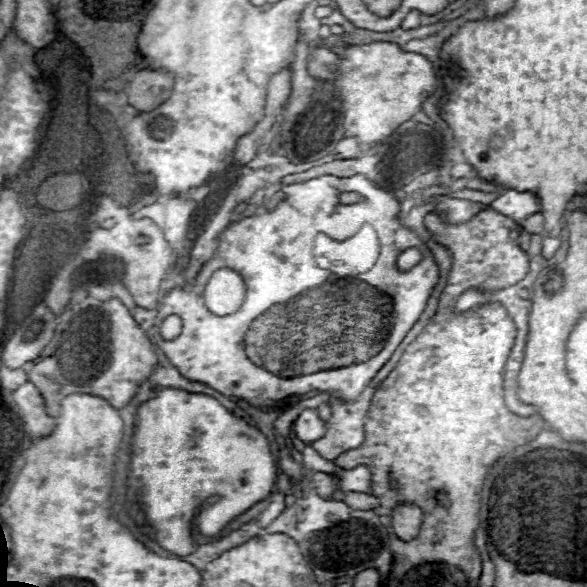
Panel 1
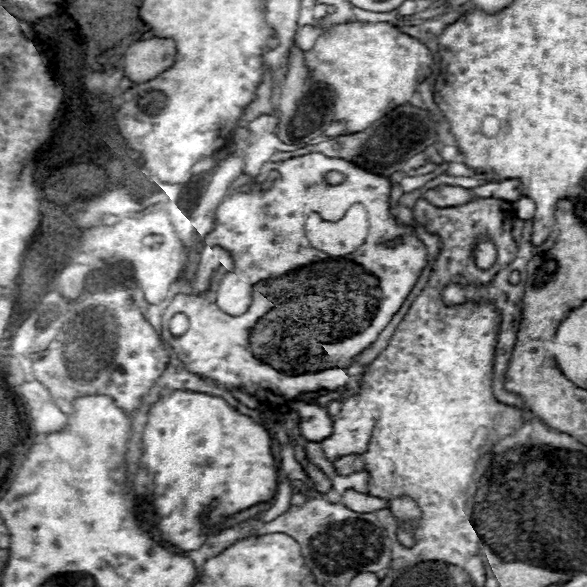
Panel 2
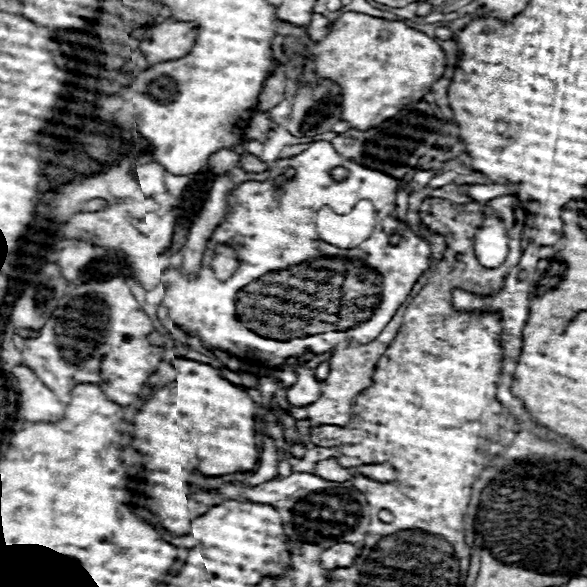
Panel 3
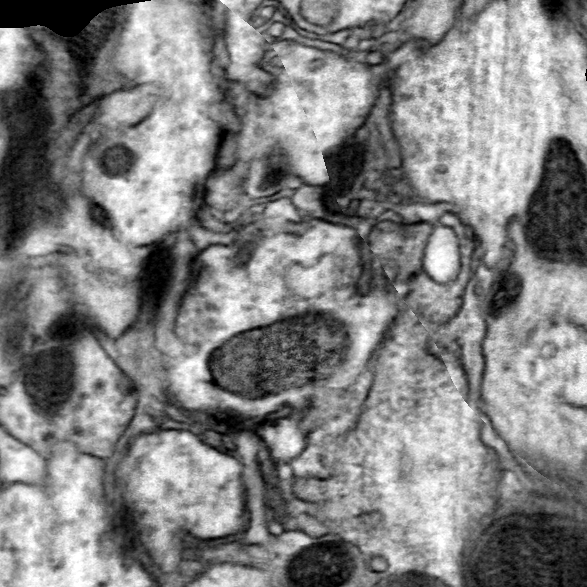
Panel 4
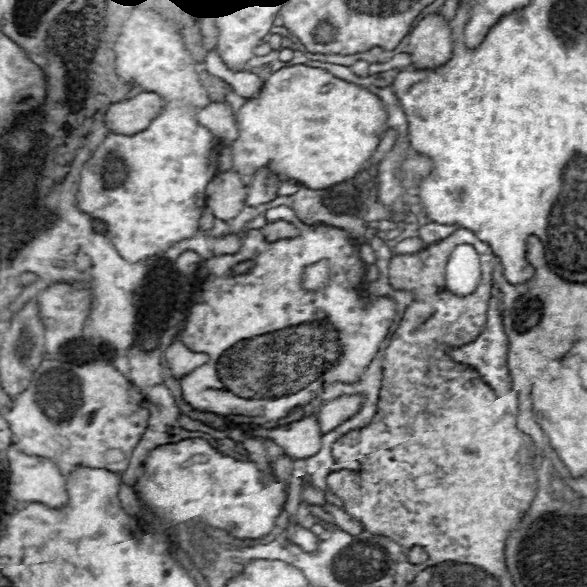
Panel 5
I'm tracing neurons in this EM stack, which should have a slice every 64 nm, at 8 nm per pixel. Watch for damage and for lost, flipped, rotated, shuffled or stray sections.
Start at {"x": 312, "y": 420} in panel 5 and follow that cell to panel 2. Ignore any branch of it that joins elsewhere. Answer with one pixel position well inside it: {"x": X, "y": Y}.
{"x": 316, "y": 425}

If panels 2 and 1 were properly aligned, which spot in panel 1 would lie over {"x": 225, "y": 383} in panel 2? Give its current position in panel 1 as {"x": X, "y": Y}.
{"x": 219, "y": 384}

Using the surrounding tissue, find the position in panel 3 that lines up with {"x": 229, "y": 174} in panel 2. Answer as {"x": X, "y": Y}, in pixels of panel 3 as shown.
{"x": 240, "y": 165}

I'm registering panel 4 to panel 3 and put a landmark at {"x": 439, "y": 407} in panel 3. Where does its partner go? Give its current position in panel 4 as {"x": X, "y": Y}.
{"x": 423, "y": 453}

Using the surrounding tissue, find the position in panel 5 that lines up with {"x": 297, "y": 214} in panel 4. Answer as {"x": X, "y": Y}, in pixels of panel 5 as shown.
{"x": 298, "y": 218}

